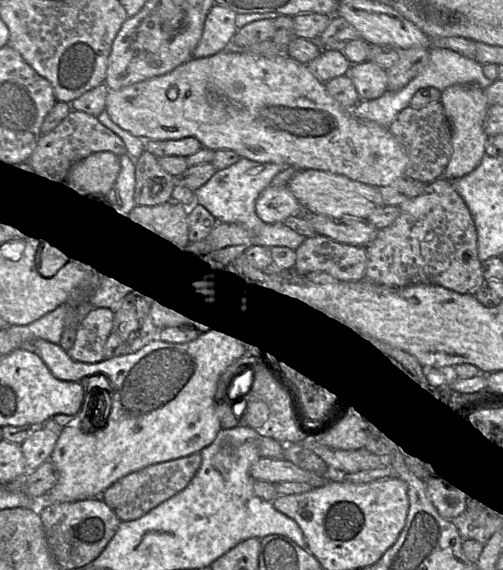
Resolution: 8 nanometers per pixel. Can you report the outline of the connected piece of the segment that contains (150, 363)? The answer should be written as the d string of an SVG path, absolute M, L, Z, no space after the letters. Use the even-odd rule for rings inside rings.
M222 325L198 333L192 341L176 344L155 339L135 353L105 359L97 363L73 360L59 345L44 339L31 340L23 348L36 353L59 380L80 382L84 400L79 417L64 427L51 454L59 478L56 485L42 498L41 504L75 502L100 498L103 492L124 476L153 464L167 462L200 452L209 446L221 429L214 408L217 381L225 369L240 355L246 353L246 344L234 325ZM103 375L112 389L108 393L99 387L88 387L86 377Z

